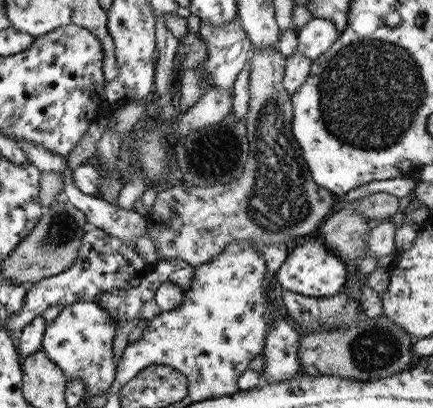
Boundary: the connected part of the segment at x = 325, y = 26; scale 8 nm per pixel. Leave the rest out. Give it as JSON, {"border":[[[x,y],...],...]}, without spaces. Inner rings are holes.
{"border":[[[311,16],[311,19],[296,32],[297,51],[315,60],[332,46],[338,32],[331,21]]]}

